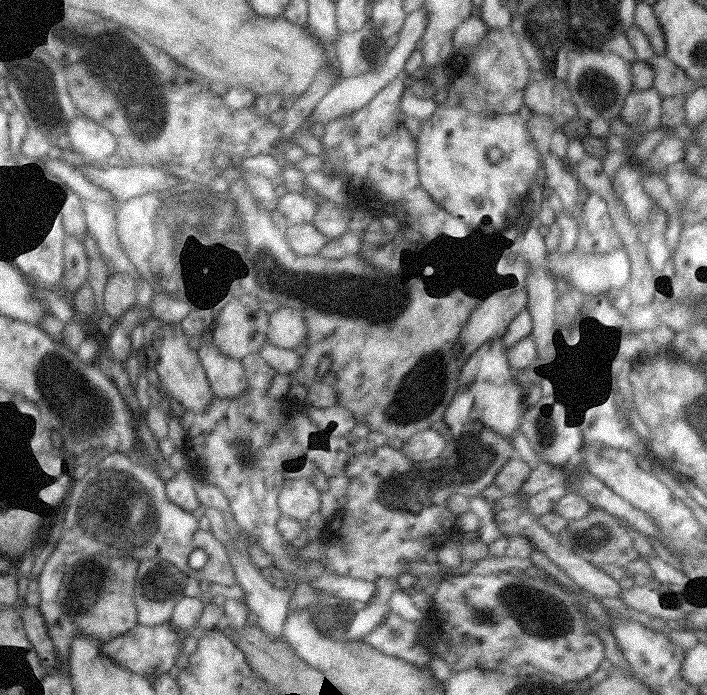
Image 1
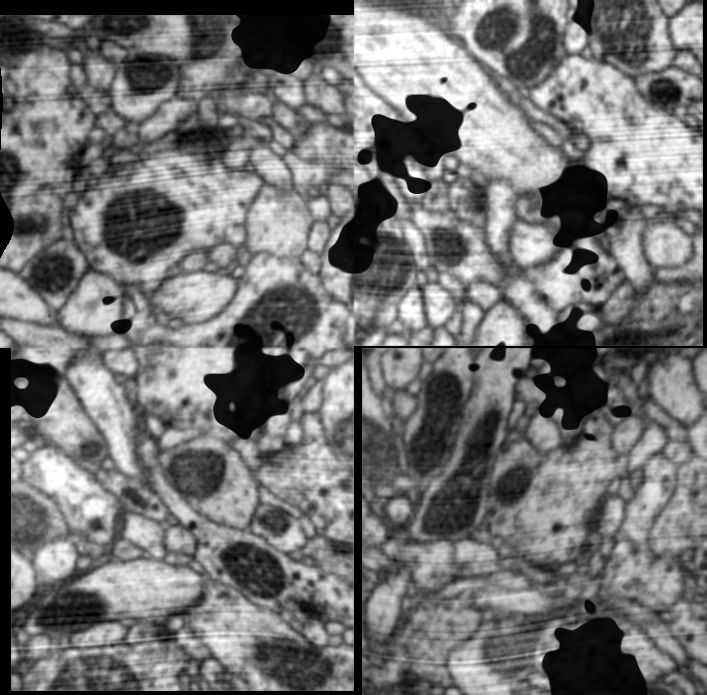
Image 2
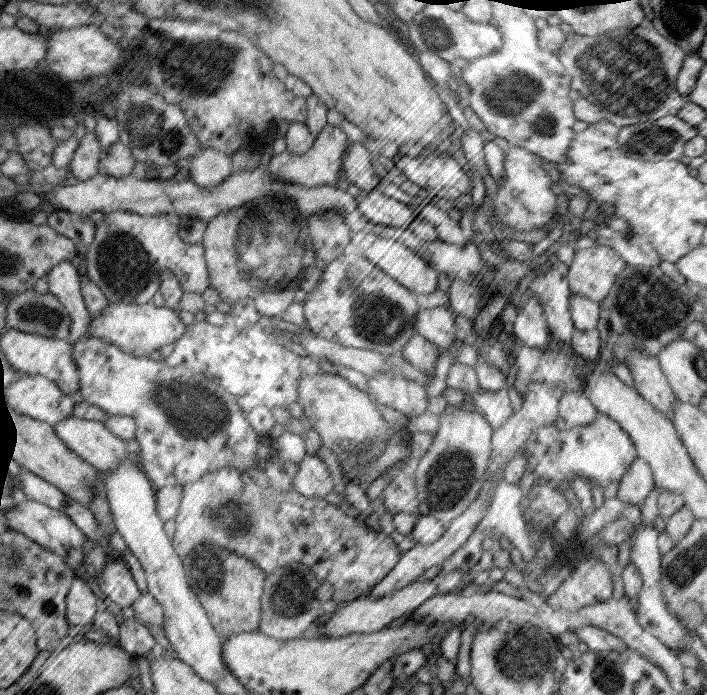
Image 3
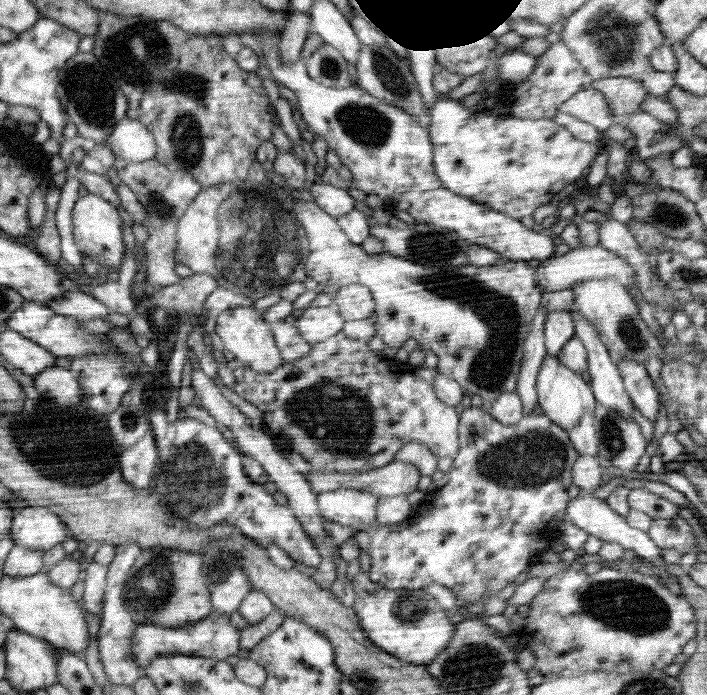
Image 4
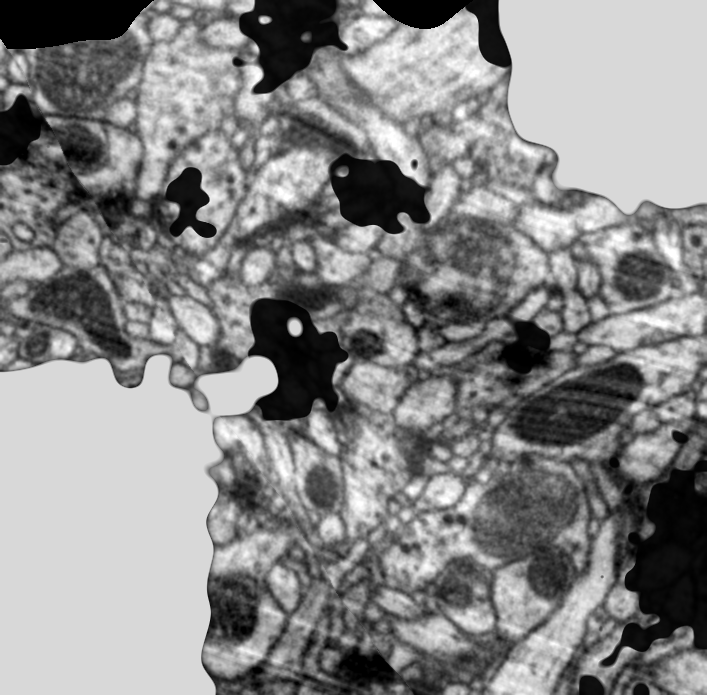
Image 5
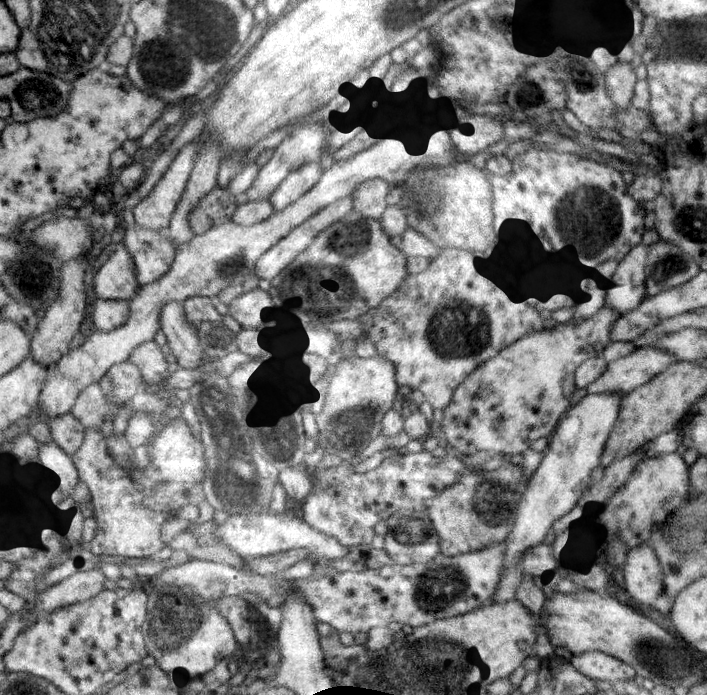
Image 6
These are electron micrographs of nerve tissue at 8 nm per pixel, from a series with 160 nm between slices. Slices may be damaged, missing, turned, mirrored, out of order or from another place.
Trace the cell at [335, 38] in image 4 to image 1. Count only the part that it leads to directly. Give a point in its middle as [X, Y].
[323, 16]

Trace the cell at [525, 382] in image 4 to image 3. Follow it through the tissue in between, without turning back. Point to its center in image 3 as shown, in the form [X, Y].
[594, 269]

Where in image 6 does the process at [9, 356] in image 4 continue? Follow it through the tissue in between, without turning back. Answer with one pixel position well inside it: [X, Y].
[703, 291]

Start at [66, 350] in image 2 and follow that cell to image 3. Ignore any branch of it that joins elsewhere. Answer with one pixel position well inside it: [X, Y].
[91, 440]

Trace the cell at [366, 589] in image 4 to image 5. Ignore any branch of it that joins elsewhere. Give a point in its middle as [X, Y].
[230, 627]

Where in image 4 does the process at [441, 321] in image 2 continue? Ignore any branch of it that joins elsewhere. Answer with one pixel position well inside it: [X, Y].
[354, 300]

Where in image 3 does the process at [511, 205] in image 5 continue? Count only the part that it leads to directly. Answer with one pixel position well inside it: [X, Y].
[322, 163]

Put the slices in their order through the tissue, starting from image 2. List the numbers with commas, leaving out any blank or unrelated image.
2, 6, 3, 5, 1, 4

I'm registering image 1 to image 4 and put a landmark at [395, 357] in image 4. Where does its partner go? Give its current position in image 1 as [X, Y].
[298, 388]

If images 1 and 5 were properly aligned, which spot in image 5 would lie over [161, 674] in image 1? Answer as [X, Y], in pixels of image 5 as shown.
[464, 683]

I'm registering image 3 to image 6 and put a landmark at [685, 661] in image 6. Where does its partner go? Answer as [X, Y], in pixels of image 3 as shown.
[32, 694]

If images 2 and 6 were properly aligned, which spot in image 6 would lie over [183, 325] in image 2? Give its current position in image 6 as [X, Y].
[539, 322]

